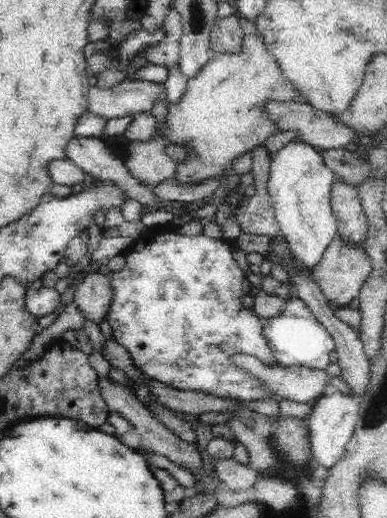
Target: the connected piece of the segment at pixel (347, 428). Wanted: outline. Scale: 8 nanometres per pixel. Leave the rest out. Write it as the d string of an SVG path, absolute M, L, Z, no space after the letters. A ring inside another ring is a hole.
M343 393L319 398L311 405L311 416L307 420L309 428L309 448L314 466L322 466L329 470L343 460L347 452L347 443L351 440L358 422L359 403Z

